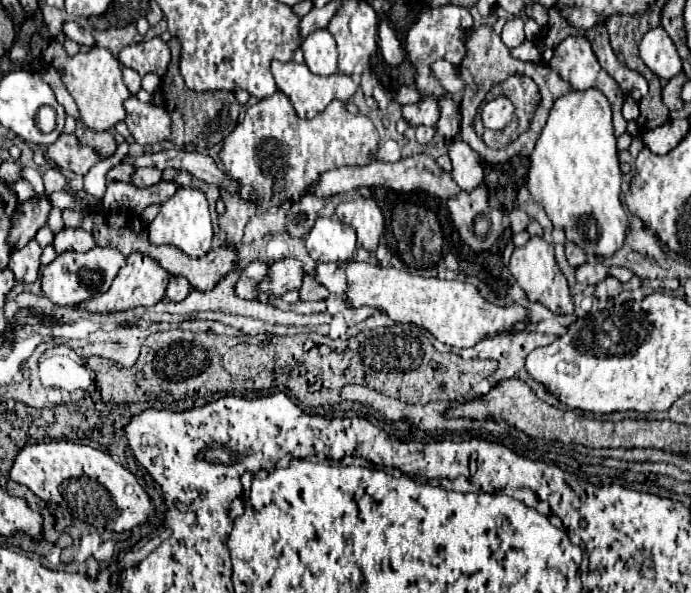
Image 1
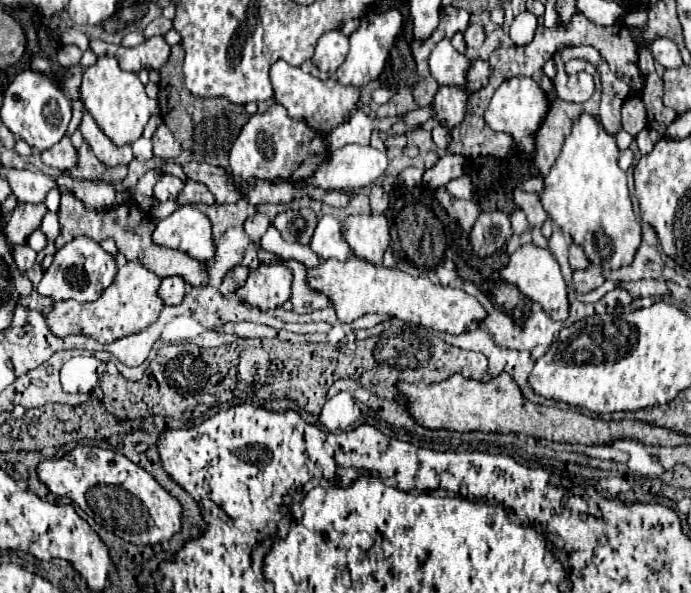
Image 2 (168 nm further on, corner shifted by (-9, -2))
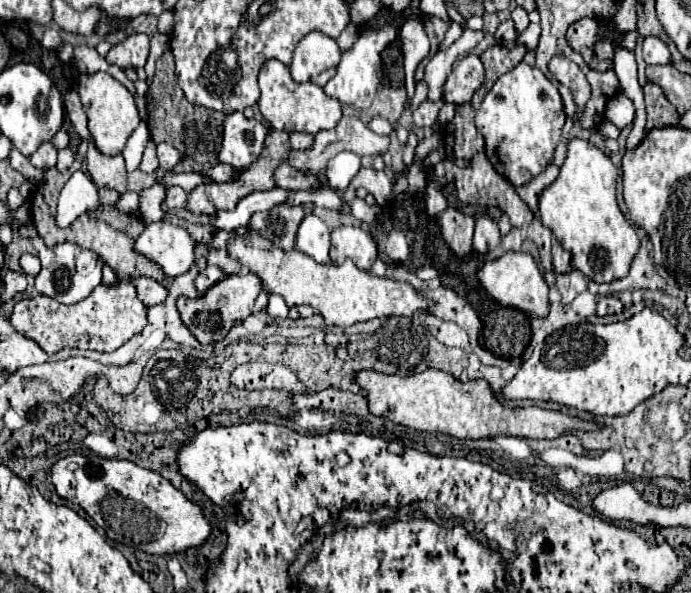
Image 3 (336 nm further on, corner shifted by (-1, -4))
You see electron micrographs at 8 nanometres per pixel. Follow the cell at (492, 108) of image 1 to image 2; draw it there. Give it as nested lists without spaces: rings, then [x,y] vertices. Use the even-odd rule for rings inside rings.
[[[514,76],[510,80],[504,80],[498,86],[498,90],[494,92],[494,96],[490,100],[490,106],[484,112],[484,120],[494,132],[510,134],[514,138],[516,156],[530,160],[534,156],[532,150],[534,150],[536,134],[538,134],[548,110],[550,110],[550,100],[542,92],[542,88],[528,76]]]

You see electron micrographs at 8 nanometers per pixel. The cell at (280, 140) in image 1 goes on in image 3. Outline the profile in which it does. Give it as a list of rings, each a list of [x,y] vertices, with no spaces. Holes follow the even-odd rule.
[[[232,112],[224,120],[224,140],[218,160],[230,164],[238,172],[254,164],[264,150],[264,140],[270,134],[268,122],[244,118],[242,112]]]

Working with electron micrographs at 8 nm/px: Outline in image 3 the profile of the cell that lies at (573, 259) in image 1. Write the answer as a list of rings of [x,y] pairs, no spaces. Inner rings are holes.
[[[558,242],[552,246],[552,264],[554,264],[554,272],[556,274],[564,274],[564,272],[572,270],[570,254]]]

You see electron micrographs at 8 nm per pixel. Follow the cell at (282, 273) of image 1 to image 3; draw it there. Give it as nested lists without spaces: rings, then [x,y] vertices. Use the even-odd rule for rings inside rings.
[[[248,272],[248,274],[234,274],[228,276],[226,280],[214,284],[202,298],[192,300],[192,298],[178,298],[178,312],[182,316],[182,322],[190,328],[190,332],[202,342],[202,344],[210,344],[216,340],[222,340],[224,334],[230,330],[230,326],[236,320],[244,320],[250,314],[258,314],[260,310],[264,310],[268,306],[268,292],[262,286],[262,280]]]

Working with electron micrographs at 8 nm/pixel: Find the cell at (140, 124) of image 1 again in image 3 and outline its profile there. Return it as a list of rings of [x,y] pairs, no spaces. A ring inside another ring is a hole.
[[[166,142],[158,144],[156,154],[158,154],[158,160],[160,160],[160,168],[164,168],[164,170],[172,170],[180,160],[180,152],[174,150],[174,146],[170,146]]]

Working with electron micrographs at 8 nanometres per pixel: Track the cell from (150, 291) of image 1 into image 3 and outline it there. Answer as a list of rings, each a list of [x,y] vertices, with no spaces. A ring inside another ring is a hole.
[[[120,278],[116,284],[96,286],[88,298],[74,306],[54,302],[54,298],[46,296],[20,300],[10,314],[10,322],[14,322],[14,328],[22,330],[22,334],[30,334],[30,338],[34,338],[48,354],[72,346],[82,350],[114,352],[144,330],[146,312],[148,308],[136,296],[136,286],[128,278]]]

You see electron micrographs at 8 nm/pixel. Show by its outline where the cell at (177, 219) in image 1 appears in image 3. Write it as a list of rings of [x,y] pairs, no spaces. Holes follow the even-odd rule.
[[[170,218],[152,222],[136,240],[136,252],[148,256],[162,266],[164,274],[176,278],[196,264],[196,242],[184,226],[176,226]]]

